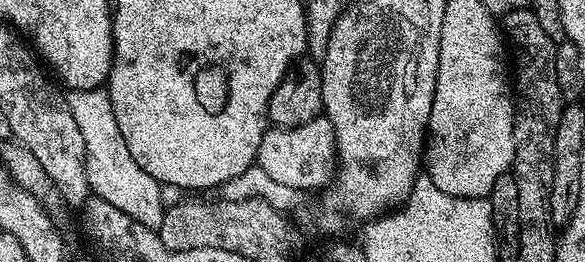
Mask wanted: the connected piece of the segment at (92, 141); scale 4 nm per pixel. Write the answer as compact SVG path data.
M104 87L91 90L70 91L67 96L71 118L75 118L79 126L79 134L83 134L85 147L85 173L90 193L103 202L111 202L115 210L123 210L127 218L135 218L143 226L160 229L165 217L166 207L161 198L161 184L135 158L131 158L131 150L123 142L123 134L119 134L119 122L115 122L115 110L111 110L111 98Z

